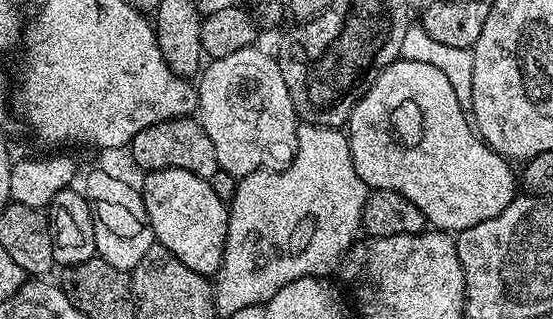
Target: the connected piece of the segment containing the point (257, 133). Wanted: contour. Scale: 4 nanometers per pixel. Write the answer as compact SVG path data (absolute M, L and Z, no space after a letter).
M253 45L240 48L230 56L213 59L201 71L196 82L197 113L200 115L202 127L206 129L208 136L212 136L212 148L216 148L219 167L227 170L235 180L241 180L247 174L263 169L269 163L266 161L269 160L274 146L293 147L298 140L300 119L294 111L292 96L288 96L288 84L284 84L284 76L278 67L277 57L273 53L265 54L258 49L257 45Z

